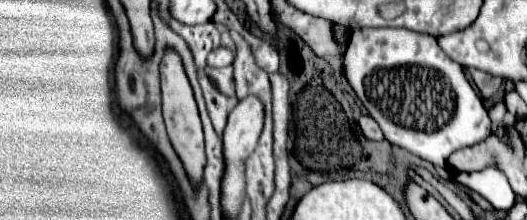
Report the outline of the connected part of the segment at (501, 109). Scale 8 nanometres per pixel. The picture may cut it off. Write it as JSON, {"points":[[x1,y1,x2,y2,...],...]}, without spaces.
{"points":[[502,99,495,103,492,108,488,110,488,115,492,123,502,122,507,112,505,101]]}

